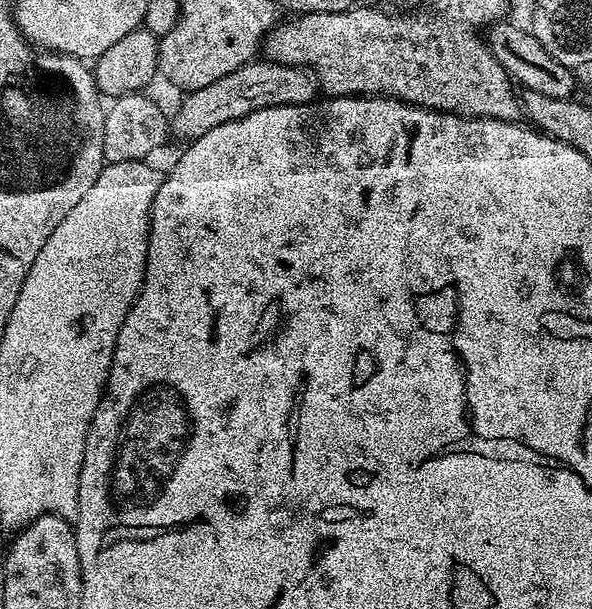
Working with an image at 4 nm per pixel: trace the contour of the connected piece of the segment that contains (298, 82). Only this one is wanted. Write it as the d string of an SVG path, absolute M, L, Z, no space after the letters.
M253 60L222 76L222 80L206 84L206 88L185 93L184 103L177 108L176 115L171 115L170 130L183 140L195 140L206 136L210 128L218 128L218 124L230 124L230 120L250 116L250 112L262 108L309 105L315 94L318 94L318 83L305 67Z

